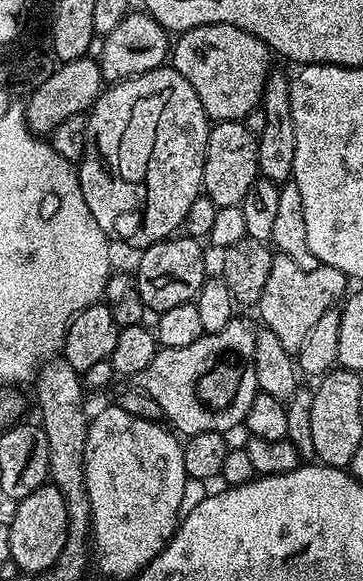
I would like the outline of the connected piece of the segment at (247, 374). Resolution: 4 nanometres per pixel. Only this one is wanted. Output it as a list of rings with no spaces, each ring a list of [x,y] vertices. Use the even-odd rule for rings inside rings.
[[[235,319],[224,327],[224,331],[203,333],[196,343],[188,343],[188,347],[159,348],[152,363],[138,374],[136,385],[156,399],[162,417],[179,434],[186,433],[187,438],[201,433],[226,435],[229,429],[245,422],[253,400],[260,392],[254,363],[256,350],[258,335],[255,326]]]

